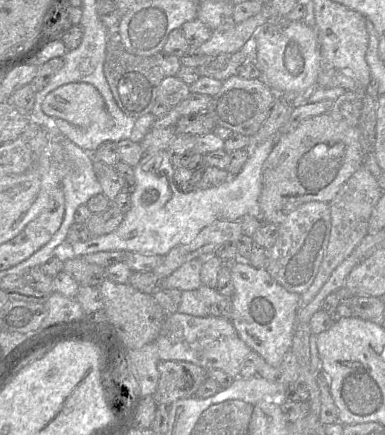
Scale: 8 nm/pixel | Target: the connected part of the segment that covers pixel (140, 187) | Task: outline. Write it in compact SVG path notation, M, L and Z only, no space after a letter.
M277 137L253 145L242 170L219 186L189 193L181 192L173 179L173 166L167 150L145 154L134 169L134 190L131 207L118 228L106 235L85 242L75 242L62 252L66 256L82 257L104 251L136 252L165 256L172 248L191 242L206 226L216 221L239 221L245 215L261 216L259 197L262 168L274 148Z

